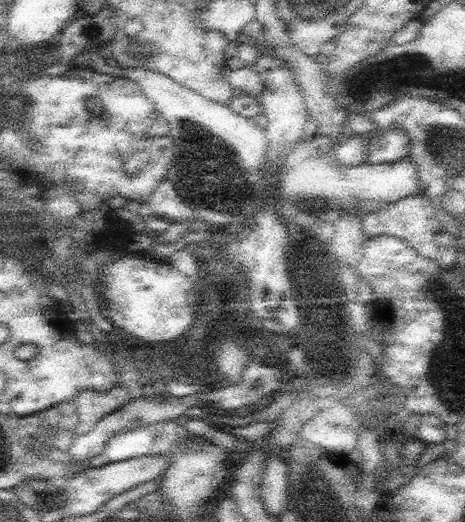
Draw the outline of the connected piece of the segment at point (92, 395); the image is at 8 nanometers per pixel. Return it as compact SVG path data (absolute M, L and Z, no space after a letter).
M117 383L113 389L99 393L95 389L81 391L75 399L77 413L79 413L79 425L73 429L75 437L81 437L89 433L97 421L101 421L105 415L121 409L127 401L131 401L129 391L123 387L123 383Z

